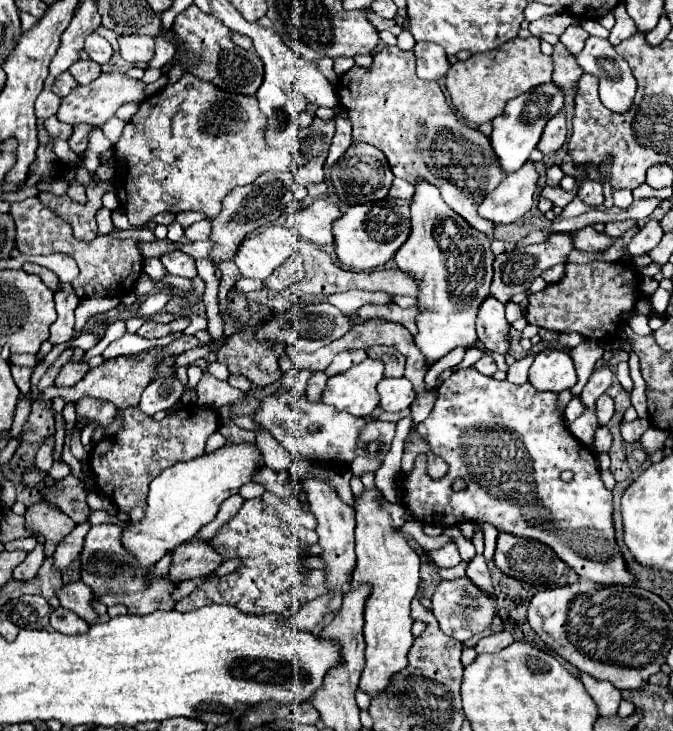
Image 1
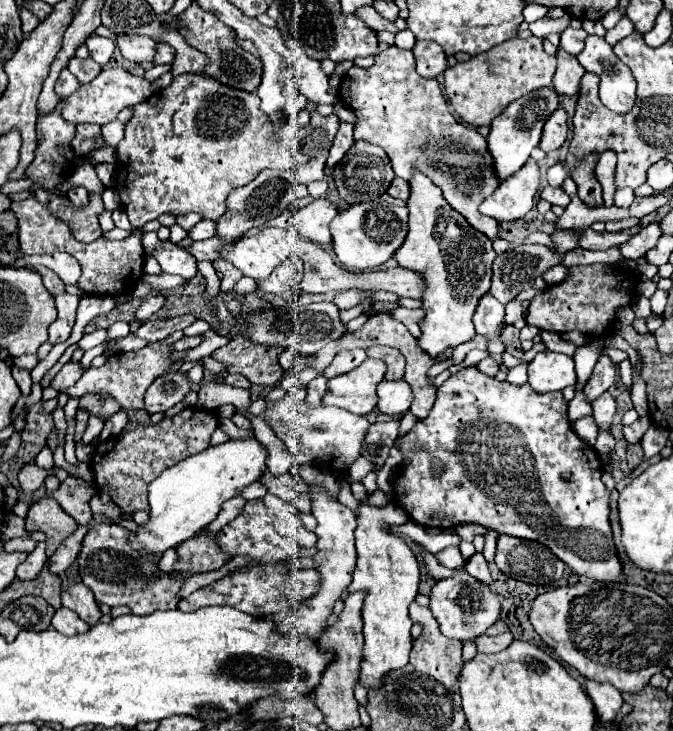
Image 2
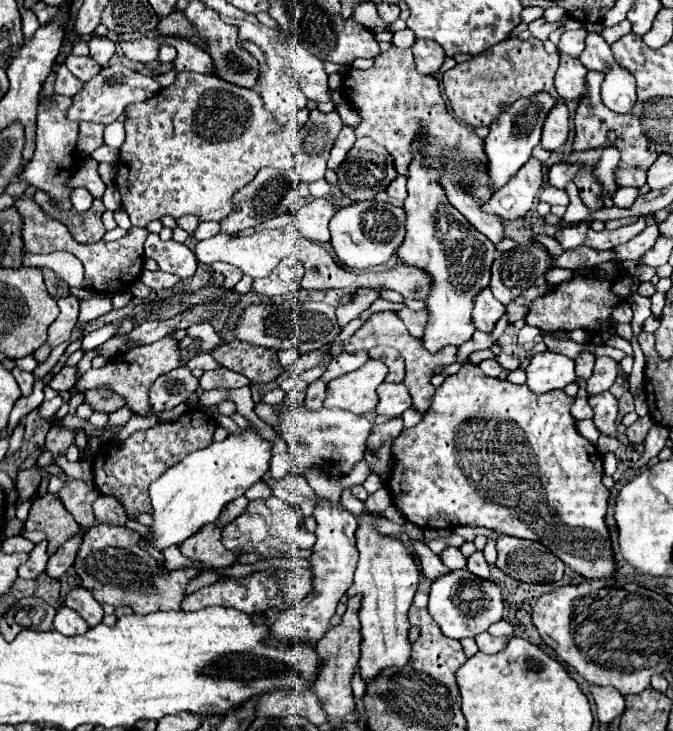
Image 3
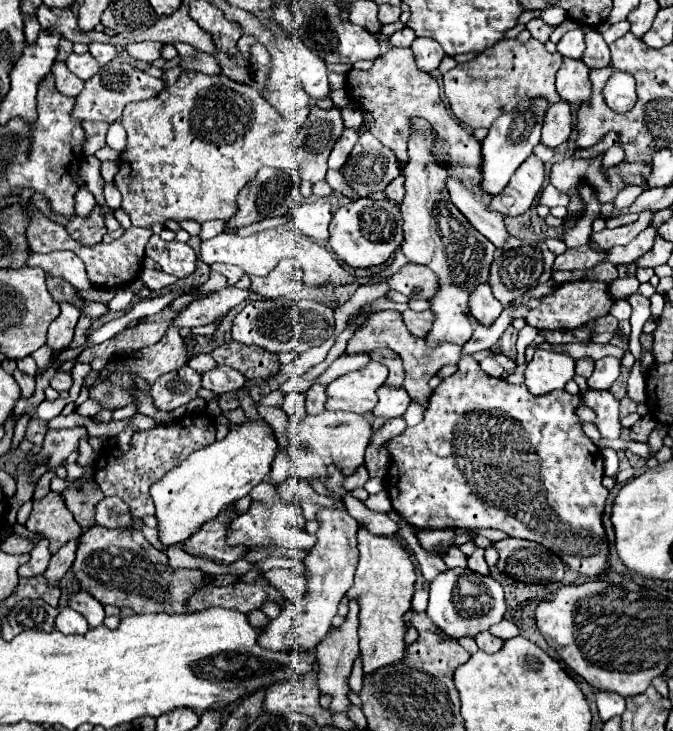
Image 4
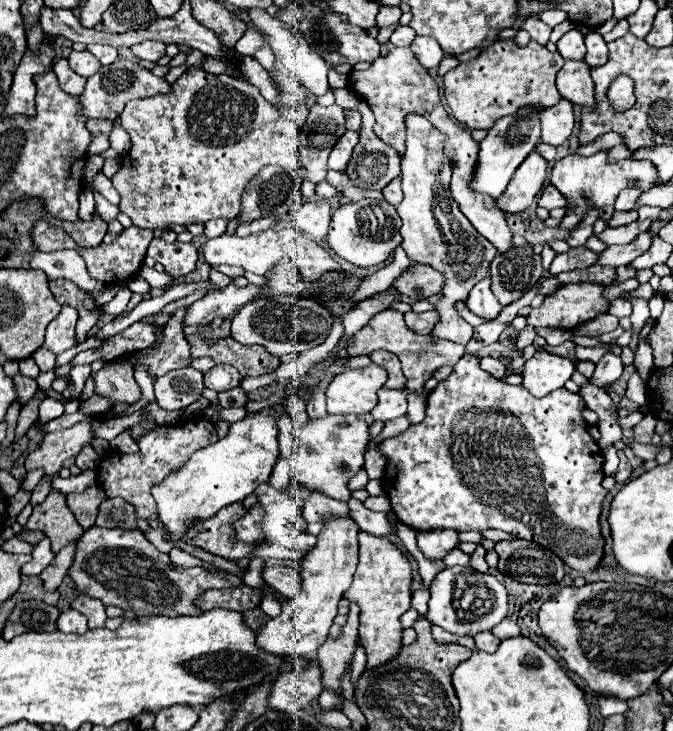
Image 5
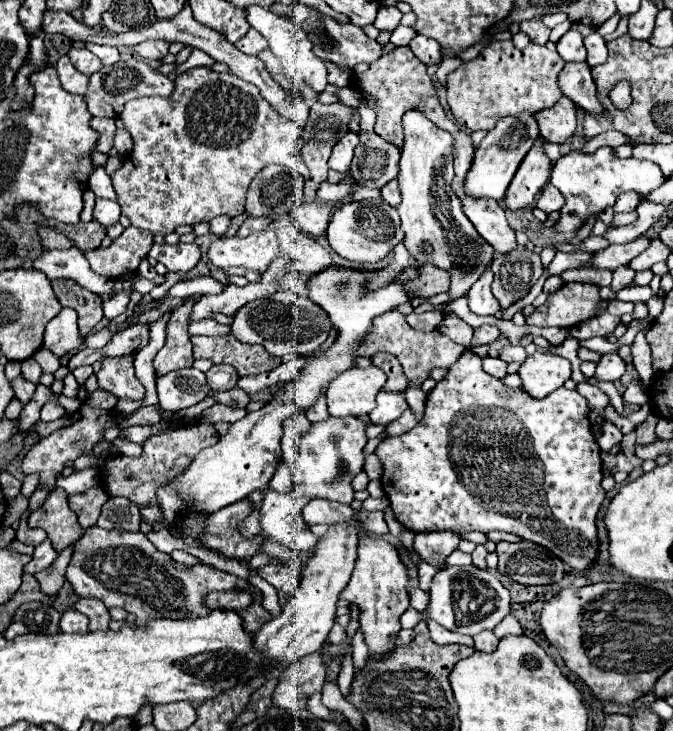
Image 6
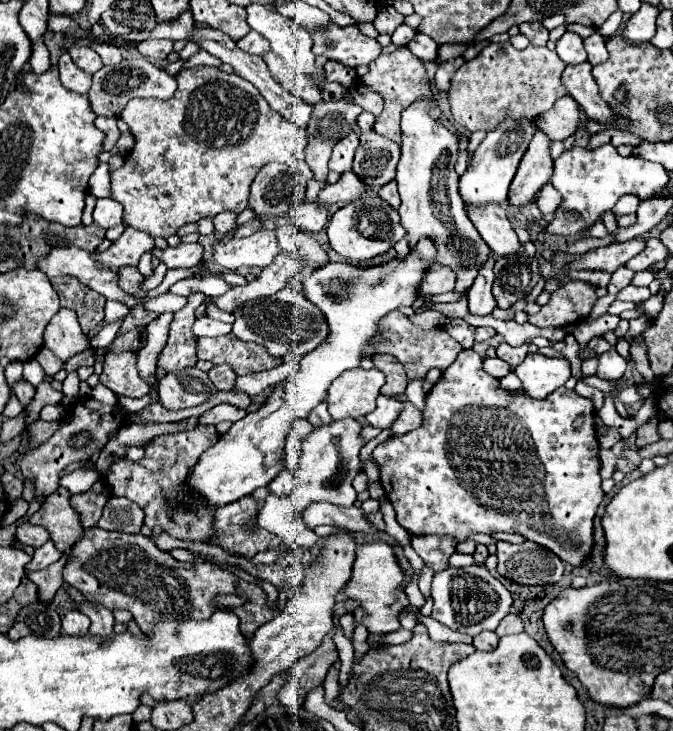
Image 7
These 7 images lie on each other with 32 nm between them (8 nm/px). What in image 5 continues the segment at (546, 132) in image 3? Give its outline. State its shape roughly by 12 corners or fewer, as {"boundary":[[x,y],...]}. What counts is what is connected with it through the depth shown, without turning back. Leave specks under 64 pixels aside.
{"boundary":[[572,102],[540,112],[542,142],[560,146],[574,130]]}

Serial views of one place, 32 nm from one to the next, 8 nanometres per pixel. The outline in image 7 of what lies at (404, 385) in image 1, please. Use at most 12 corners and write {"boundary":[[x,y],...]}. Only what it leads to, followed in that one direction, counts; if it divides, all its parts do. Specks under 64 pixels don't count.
{"boundary":[[380,396],[366,416],[374,428],[388,430],[398,418],[402,398]]}

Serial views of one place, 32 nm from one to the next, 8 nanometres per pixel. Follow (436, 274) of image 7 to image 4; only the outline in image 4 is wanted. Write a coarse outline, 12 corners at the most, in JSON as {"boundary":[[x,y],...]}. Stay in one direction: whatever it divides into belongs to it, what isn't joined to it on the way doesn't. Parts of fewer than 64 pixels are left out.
{"boundary":[[406,264],[390,288],[408,298],[432,298],[440,278],[428,266]]}

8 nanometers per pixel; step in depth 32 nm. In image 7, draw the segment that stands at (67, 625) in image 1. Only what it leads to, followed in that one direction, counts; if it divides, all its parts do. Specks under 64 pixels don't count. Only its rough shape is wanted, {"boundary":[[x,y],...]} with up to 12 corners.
{"boundary":[[70,610],[62,618],[68,636],[86,636],[90,620],[80,610]]}

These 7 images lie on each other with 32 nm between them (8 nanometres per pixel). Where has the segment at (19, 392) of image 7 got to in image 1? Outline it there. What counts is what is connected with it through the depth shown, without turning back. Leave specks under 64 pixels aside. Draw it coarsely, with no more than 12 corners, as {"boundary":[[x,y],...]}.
{"boundary":[[12,366],[12,376],[22,394],[30,392],[32,368]]}

